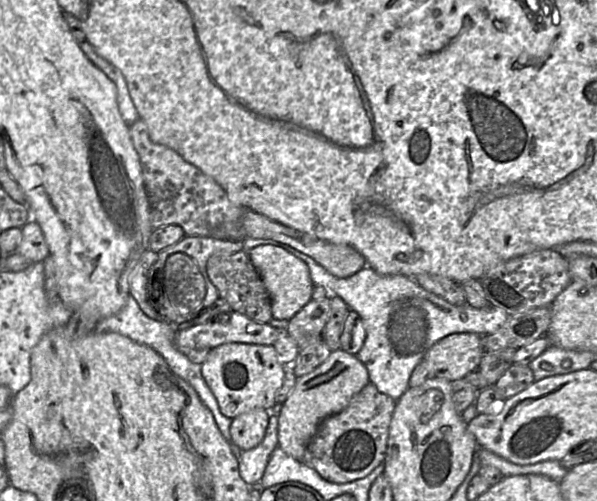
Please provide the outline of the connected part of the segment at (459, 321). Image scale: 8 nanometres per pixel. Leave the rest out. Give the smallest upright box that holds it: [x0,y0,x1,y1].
[278,243,509,402]

